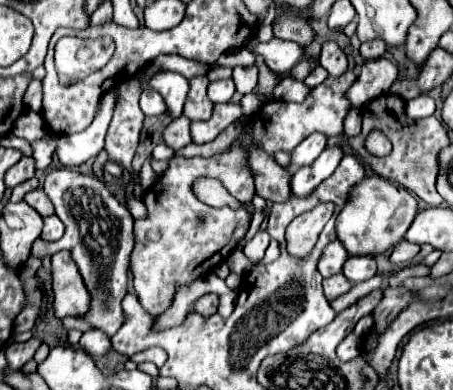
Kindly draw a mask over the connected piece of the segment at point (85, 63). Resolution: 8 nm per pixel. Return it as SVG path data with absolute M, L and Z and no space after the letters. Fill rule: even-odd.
M62 37L56 43L56 71L62 85L72 85L72 81L80 81L88 77L88 73L100 71L114 53L112 37L98 37L98 39L78 39L78 37Z

